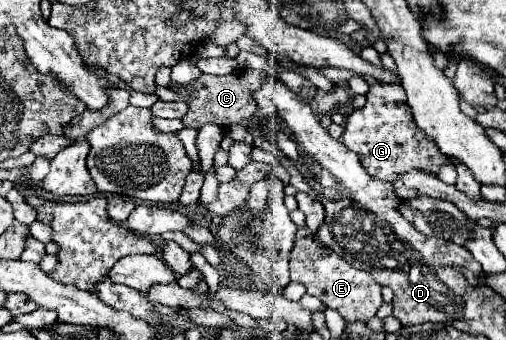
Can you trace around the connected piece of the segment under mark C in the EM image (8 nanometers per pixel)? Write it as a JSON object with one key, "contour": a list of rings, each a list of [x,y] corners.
{"contour":[[[245,69],[239,73],[231,73],[231,75],[201,75],[193,85],[189,85],[187,91],[187,105],[189,111],[183,117],[183,123],[186,128],[201,129],[205,123],[213,123],[219,127],[229,127],[233,123],[241,123],[247,127],[249,119],[255,115],[255,101],[251,97],[251,89],[259,87],[259,81],[263,81],[263,77],[267,77],[267,73],[263,71],[253,71],[253,69]]]}

